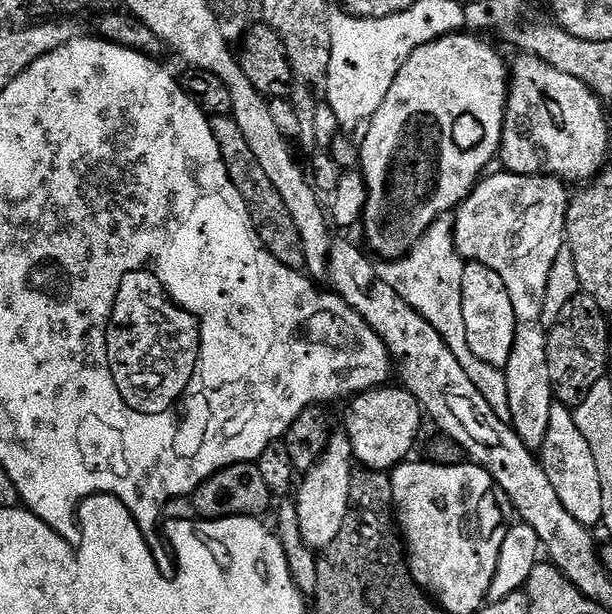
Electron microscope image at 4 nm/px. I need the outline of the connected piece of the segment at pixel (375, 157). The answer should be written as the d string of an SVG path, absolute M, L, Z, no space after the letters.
M455 33L445 35L412 53L408 61L400 69L396 81L392 81L392 89L388 89L388 97L384 97L384 105L376 109L376 113L368 120L365 128L366 140L360 143L360 170L366 182L366 205L362 211L360 230L366 234L366 243L382 261L399 259L409 254L410 248L426 232L426 228L442 215L451 214L461 207L462 202L470 196L476 184L483 178L486 166L495 162L502 145L502 126L506 120L506 100L508 98L508 63L502 60L502 55L490 43L485 43L478 33Z

